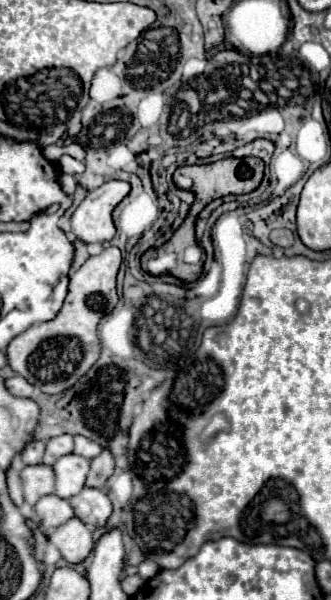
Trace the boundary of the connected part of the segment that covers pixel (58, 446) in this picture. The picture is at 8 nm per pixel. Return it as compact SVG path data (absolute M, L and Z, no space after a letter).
M61 434L61 436L53 436L47 440L45 444L45 456L43 462L47 466L53 466L53 462L65 454L73 452L73 436L71 434Z

